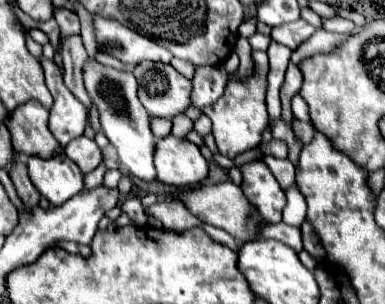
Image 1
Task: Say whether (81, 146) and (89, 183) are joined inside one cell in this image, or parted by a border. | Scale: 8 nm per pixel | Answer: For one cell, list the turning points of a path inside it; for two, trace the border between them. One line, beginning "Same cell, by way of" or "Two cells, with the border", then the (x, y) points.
Two cells, with the border (83, 174), (88, 173), (88, 171), (92, 172), (103, 161)

